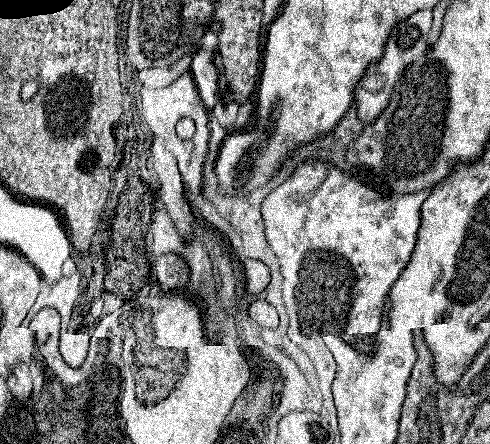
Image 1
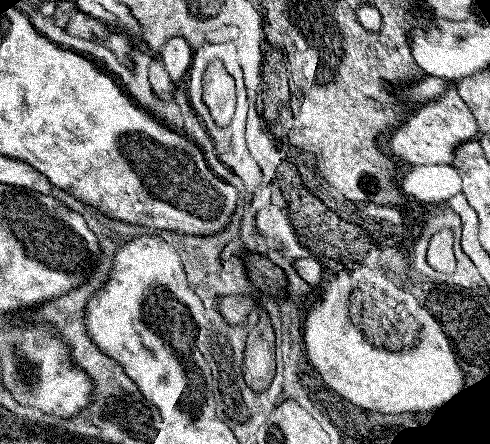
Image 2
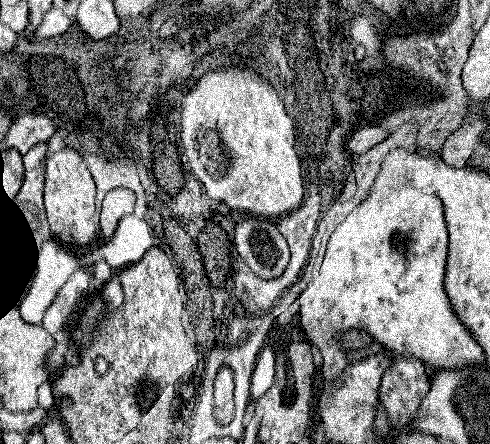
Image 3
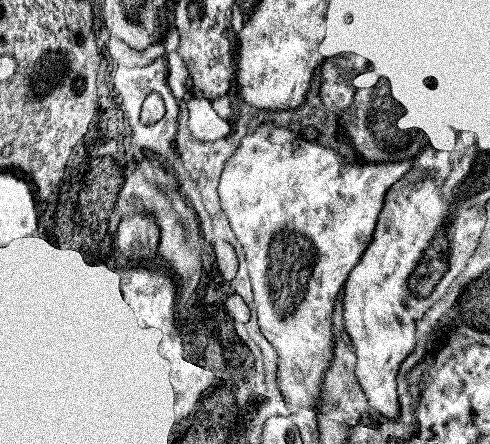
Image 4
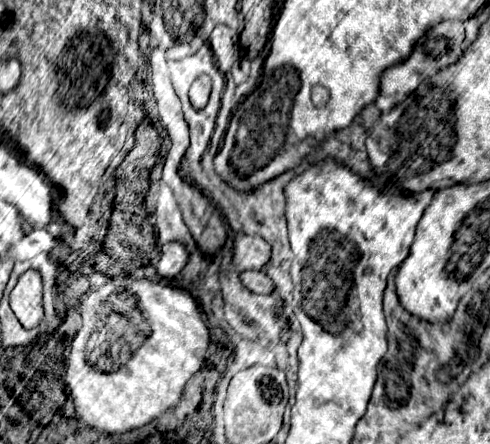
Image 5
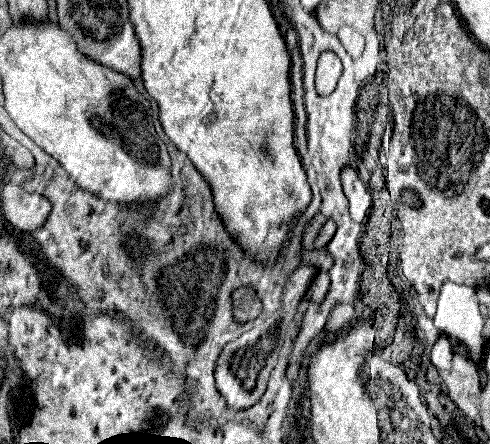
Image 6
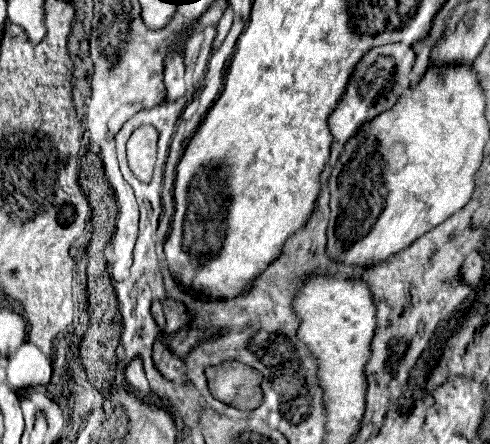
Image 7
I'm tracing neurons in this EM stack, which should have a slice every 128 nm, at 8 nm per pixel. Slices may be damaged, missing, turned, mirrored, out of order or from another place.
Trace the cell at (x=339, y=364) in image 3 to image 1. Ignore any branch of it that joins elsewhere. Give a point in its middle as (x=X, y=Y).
(x=341, y=245)

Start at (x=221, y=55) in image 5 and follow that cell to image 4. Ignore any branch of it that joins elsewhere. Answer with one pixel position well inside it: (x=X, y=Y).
(x=178, y=70)

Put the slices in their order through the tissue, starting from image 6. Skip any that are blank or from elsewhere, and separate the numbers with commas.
6, 7, 2, 5, 1, 4, 3

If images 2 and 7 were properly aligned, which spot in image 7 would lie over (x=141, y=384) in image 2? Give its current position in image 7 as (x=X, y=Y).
(x=374, y=342)

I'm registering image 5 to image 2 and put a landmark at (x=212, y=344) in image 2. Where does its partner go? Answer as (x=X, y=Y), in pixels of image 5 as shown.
(x=285, y=290)

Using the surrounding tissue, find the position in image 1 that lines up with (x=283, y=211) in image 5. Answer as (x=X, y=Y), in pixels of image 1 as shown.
(x=274, y=235)

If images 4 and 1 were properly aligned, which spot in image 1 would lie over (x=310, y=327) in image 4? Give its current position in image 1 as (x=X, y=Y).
(x=377, y=339)

